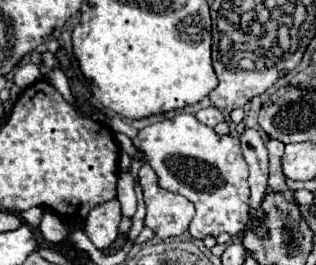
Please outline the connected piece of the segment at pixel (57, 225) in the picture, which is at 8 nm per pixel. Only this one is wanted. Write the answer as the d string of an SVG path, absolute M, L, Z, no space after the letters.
M46 213L38 229L44 235L44 239L52 243L60 243L70 233L70 227L66 225L66 221L56 217L56 213Z

